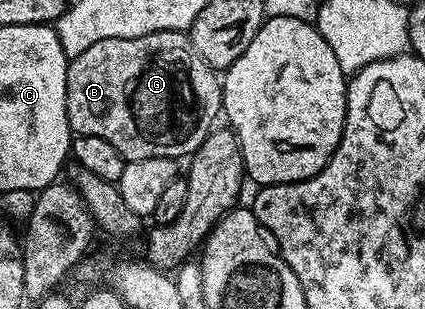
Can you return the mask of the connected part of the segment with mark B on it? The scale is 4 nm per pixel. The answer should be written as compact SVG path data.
M161 30L148 36L100 40L100 44L92 44L92 48L80 52L80 56L69 59L66 67L66 111L71 131L75 135L104 136L104 140L108 140L108 144L112 144L112 148L116 148L116 152L120 152L120 156L127 162L150 160L150 152L154 150L150 146L144 146L144 142L138 138L126 110L124 90L130 78L144 64L146 56L150 52L166 48L184 48L190 58L192 84L198 90L202 106L206 108L206 116L208 120L217 123L222 114L222 84L219 75L196 52L190 42L189 33L181 30Z

